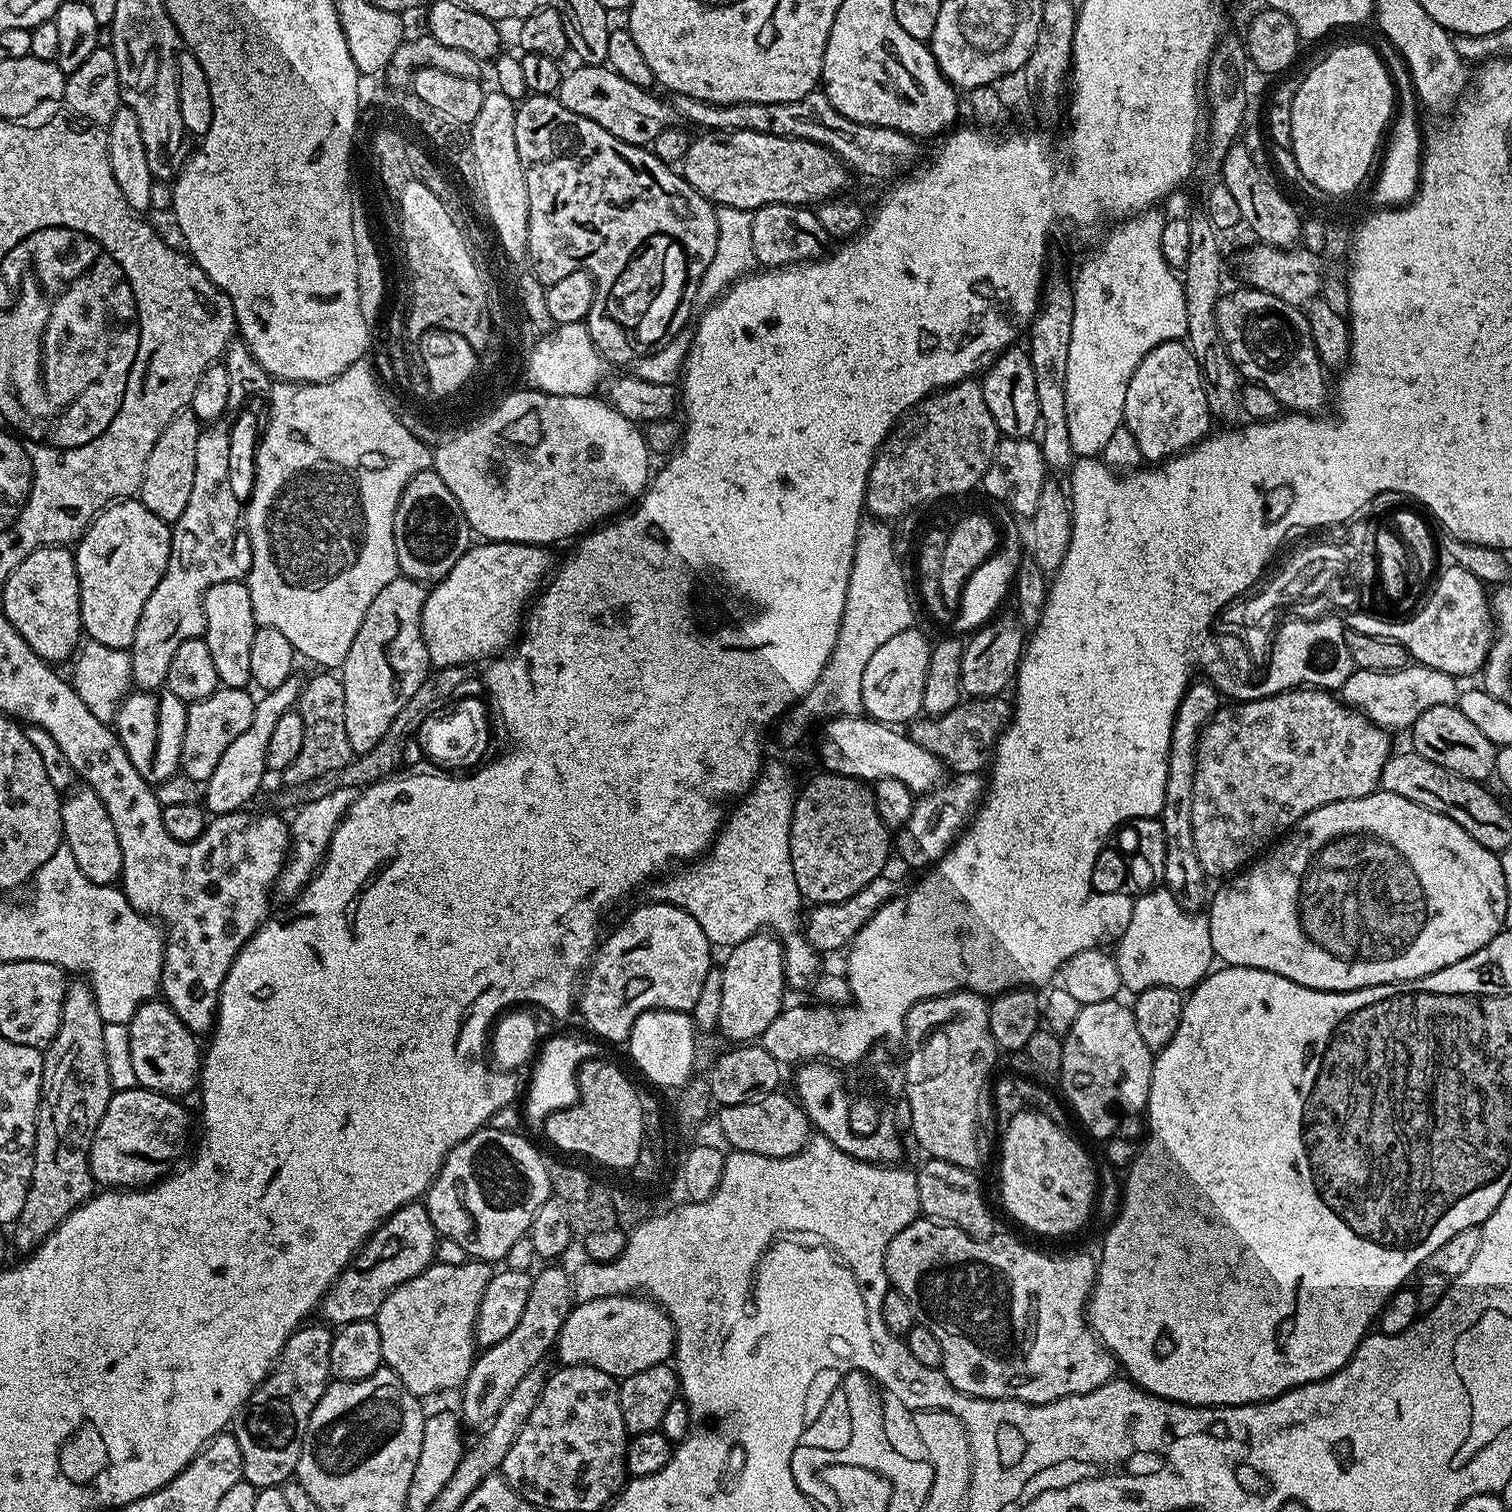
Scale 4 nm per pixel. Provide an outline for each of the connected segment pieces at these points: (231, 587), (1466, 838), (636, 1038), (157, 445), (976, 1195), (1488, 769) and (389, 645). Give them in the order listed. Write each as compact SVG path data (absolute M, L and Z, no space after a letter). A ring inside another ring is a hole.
M239 580L218 582L218 586L210 586L210 590L206 590L202 639L210 646L214 670L218 670L218 678L223 687L247 689L252 684L250 645L254 643L257 627L247 583Z
M1383 790L1346 802L1334 802L1306 814L1267 855L1221 884L1224 885L1216 893L1211 893L1206 908L1213 953L1219 959L1221 956L1225 965L1233 968L1266 970L1304 988L1316 988L1320 992L1356 992L1360 988L1429 976L1488 947L1490 941L1505 927L1506 878L1502 874L1499 855L1470 838L1470 834L1466 834L1458 822L1434 810L1426 810L1426 806L1418 806L1418 802L1410 802L1410 798L1398 798L1398 794Z
M653 1008L636 1019L626 1041L636 1068L649 1080L649 1085L660 1088L683 1089L693 1079L696 1068L696 1036L698 1029L687 1012L671 1012L668 1008Z
M180 410L169 421L166 430L158 434L158 442L154 442L150 458L146 458L144 481L138 493L140 503L150 510L150 514L158 514L158 518L175 522L182 510L186 510L186 502L190 502L190 489L194 487L194 458L201 427L201 421L192 411Z
M925 1159L925 1164L918 1168L918 1202L920 1211L925 1217L937 1222L953 1224L975 1240L988 1240L997 1235L996 1220L984 1201L984 1188L980 1185L977 1173L971 1168L954 1166L945 1160Z
M1456 704L1430 706L1426 714L1422 714L1414 721L1410 735L1412 735L1411 747L1418 754L1422 754L1422 758L1430 758L1430 762L1438 762L1438 766L1462 778L1484 782L1487 781L1487 776L1491 777L1495 773L1497 745L1492 744L1490 738L1486 738L1486 734L1482 734L1482 730L1478 730L1478 726L1474 726L1474 722L1470 722L1470 718L1466 718L1466 714L1462 714L1462 710Z
M397 575L396 579L390 582L390 586L385 586L378 593L378 598L370 602L366 618L362 618L362 626L358 634L354 634L354 642L350 642L350 650L342 665L342 679L346 690L346 738L350 738L353 753L368 752L382 741L394 718L401 713L403 706L418 690L418 686L429 676L430 661L420 629L420 619L428 593L429 589L421 581Z

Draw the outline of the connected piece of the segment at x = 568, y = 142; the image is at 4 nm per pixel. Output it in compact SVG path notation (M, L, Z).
M532 94L517 107L514 118L514 142L518 142L518 158L522 158L522 170L526 170L526 190L530 190L528 260L530 265L532 264L531 275L545 286L559 282L562 278L580 269L584 269L591 275L595 281L596 293L586 323L594 346L604 356L605 361L610 362L610 352L614 346L618 346L618 338L636 336L636 332L642 324L642 316L646 314L650 294L656 290L656 286L660 282L662 262L666 258L676 258L674 260L674 276L680 276L680 280L690 280L690 286L686 292L686 308L694 308L697 303L698 286L702 282L702 274L706 274L706 266L710 266L710 258L714 258L714 250L718 246L718 222L716 221L716 208L712 201L707 200L702 194L698 194L698 190L694 190L694 186L686 183L679 171L664 164L647 147L639 144L627 144L614 138L614 134L610 134L610 130L602 130L602 126L598 126L598 122L590 122L590 118L582 118L582 114L574 114L574 110L566 110L566 106L562 106L555 95L537 96Z

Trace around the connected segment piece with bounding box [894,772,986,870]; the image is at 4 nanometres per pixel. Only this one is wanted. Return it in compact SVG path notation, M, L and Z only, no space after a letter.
M981 773L956 774L953 780L945 779L930 792L925 792L917 799L910 818L895 833L894 856L908 868L927 870L937 864L947 854L957 836L964 831L981 803L986 791L986 780Z

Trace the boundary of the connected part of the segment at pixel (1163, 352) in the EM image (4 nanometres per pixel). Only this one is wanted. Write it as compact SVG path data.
M1179 340L1162 342L1138 362L1138 370L1134 370L1134 378L1130 378L1130 386L1126 386L1126 406L1124 407L1123 427L1134 434L1138 450L1143 459L1148 462L1163 462L1187 452L1189 448L1199 444L1209 435L1208 423L1213 423L1214 417L1208 409L1206 390L1202 386L1202 374L1198 362L1194 358L1192 349L1187 343Z

